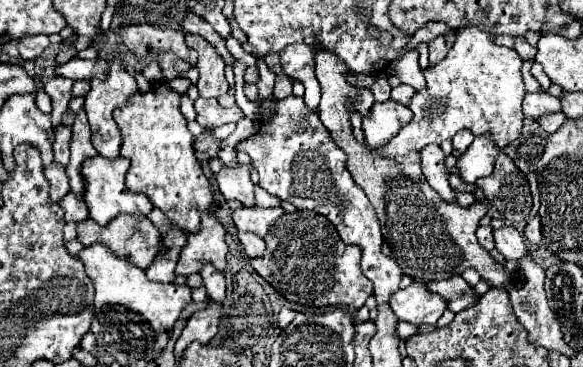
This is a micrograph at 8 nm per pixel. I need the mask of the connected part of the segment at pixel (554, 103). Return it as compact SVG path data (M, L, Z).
M546 92L526 93L522 103L524 117L534 120L539 117L561 110L559 98L551 96Z

